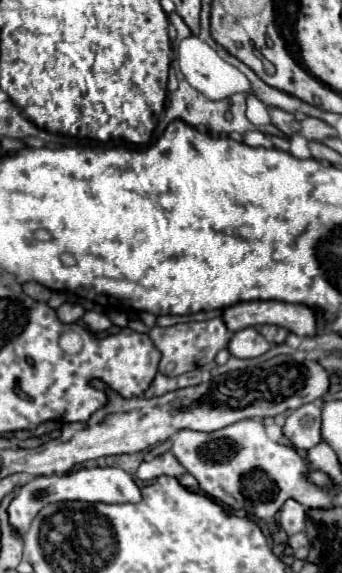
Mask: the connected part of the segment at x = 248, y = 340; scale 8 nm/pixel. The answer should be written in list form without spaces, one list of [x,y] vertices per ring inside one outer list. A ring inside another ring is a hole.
[[[254,327],[236,331],[234,337],[232,337],[230,343],[228,343],[228,351],[230,351],[234,357],[238,357],[238,359],[260,357],[260,355],[264,355],[270,347],[272,347],[272,345],[270,345]]]

